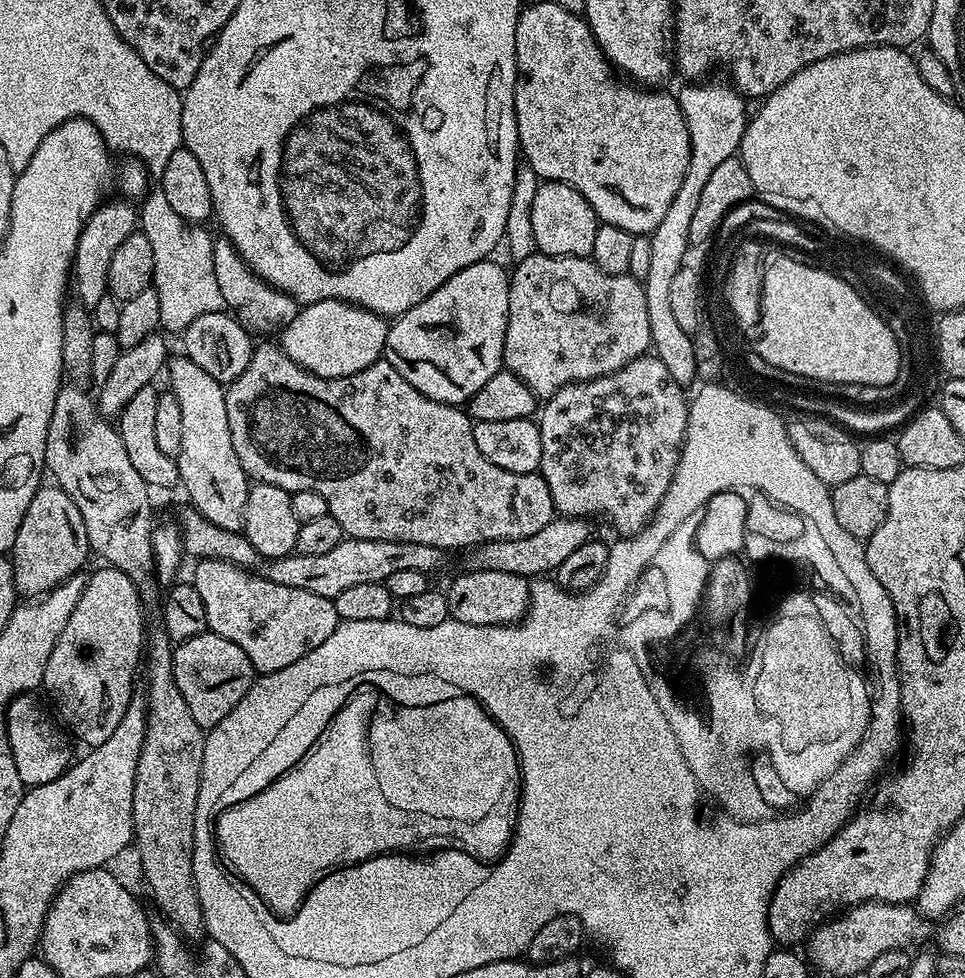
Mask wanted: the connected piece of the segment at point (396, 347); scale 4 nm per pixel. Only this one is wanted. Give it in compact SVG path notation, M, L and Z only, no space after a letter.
M492 258L479 260L474 262L474 266L466 266L466 270L458 270L458 274L454 274L449 280L442 282L442 286L438 286L438 290L434 290L434 294L430 294L430 298L418 302L418 306L414 306L391 321L388 329L388 346L384 349L383 359L388 360L390 366L394 366L394 370L398 370L398 374L402 374L402 378L406 378L406 382L410 382L410 386L414 386L414 390L418 390L426 398L437 400L443 404L467 405L468 401L474 398L474 394L478 394L478 390L482 390L482 386L486 386L486 382L490 382L490 378L494 378L494 374L502 371L506 318L510 306L510 290L508 289L510 276L506 268L504 272L503 266L495 264L494 261L495 259Z

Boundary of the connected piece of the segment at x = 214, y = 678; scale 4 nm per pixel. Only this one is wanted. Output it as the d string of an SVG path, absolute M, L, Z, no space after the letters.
M205 631L194 638L179 641L172 649L172 665L174 666L174 682L178 682L178 690L182 690L182 698L186 698L186 707L194 722L202 729L218 726L242 697L250 690L258 673L256 667L242 654L242 649L234 646L234 642L226 642L218 634Z

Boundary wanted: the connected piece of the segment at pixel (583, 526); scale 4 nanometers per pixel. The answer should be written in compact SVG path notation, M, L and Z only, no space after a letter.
M578 516L554 518L550 522L550 526L544 527L543 530L538 530L538 534L534 534L530 538L495 540L494 542L478 544L467 553L467 567L473 572L478 570L502 570L506 574L518 574L525 578L536 578L541 574L555 573L556 568L562 566L562 562L566 562L566 558L570 558L570 554L574 554L574 550L578 550L578 546L582 546L593 535L592 528L588 524L591 523L587 519Z

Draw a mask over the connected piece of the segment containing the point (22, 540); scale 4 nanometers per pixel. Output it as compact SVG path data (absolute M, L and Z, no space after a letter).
M42 486L30 498L30 507L26 509L26 518L22 518L22 526L18 526L18 538L14 538L14 546L10 553L14 570L14 586L17 593L24 598L44 596L54 590L66 578L77 575L80 567L90 557L88 539L86 538L86 522L82 522L82 514L78 514L78 506L59 486Z

